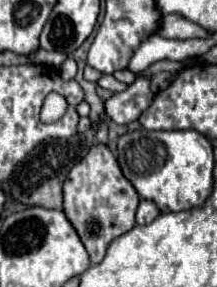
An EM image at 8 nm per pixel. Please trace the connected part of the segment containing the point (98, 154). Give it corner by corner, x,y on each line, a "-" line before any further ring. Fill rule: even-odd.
94,145
88,155
72,167
68,181
64,181
64,213
78,231
92,265
104,259
104,251
112,239
124,235
136,225
134,215
138,203
140,197
136,189
122,175
116,157
106,145

